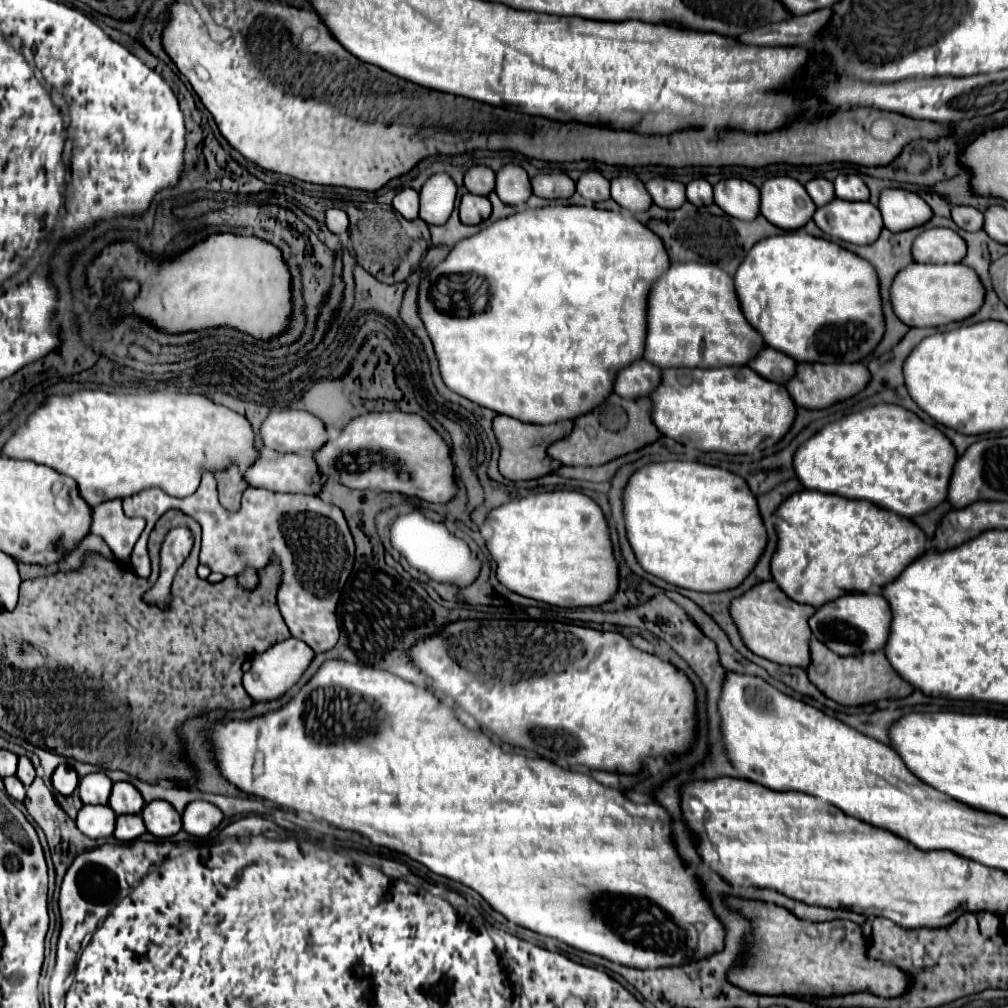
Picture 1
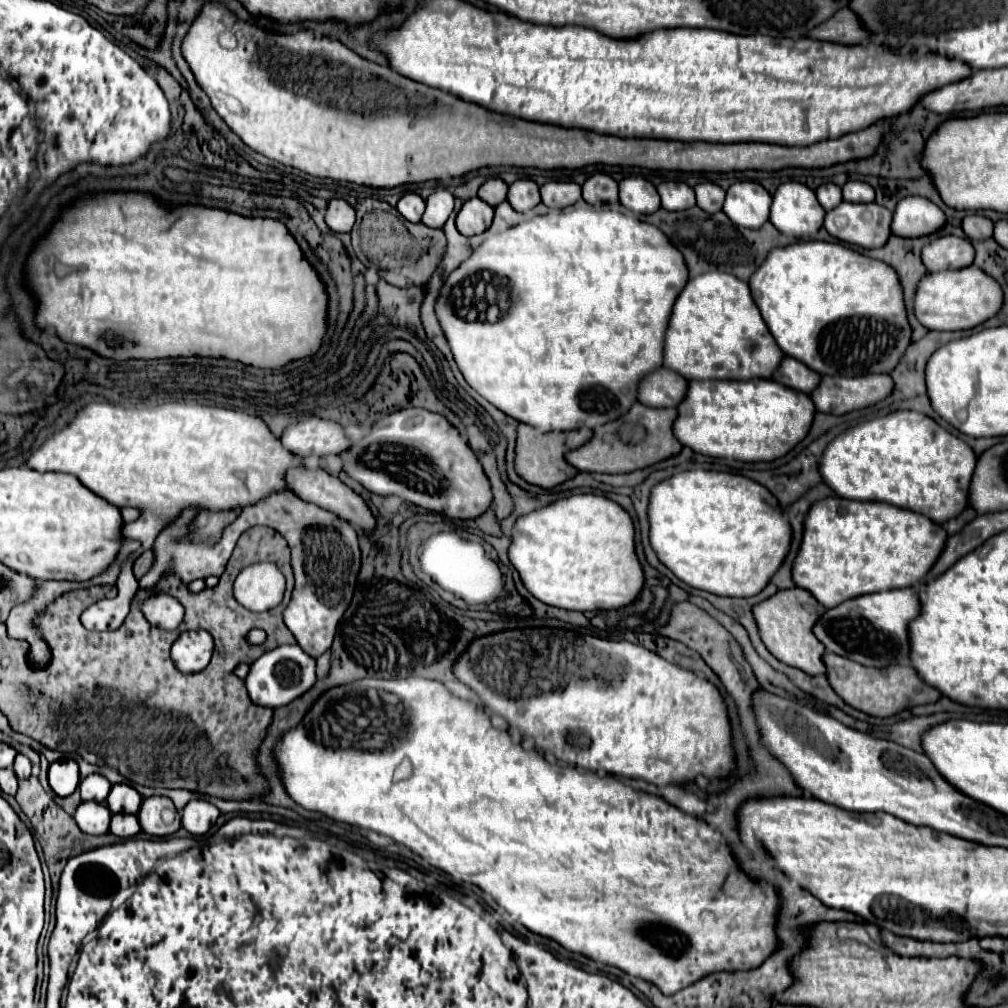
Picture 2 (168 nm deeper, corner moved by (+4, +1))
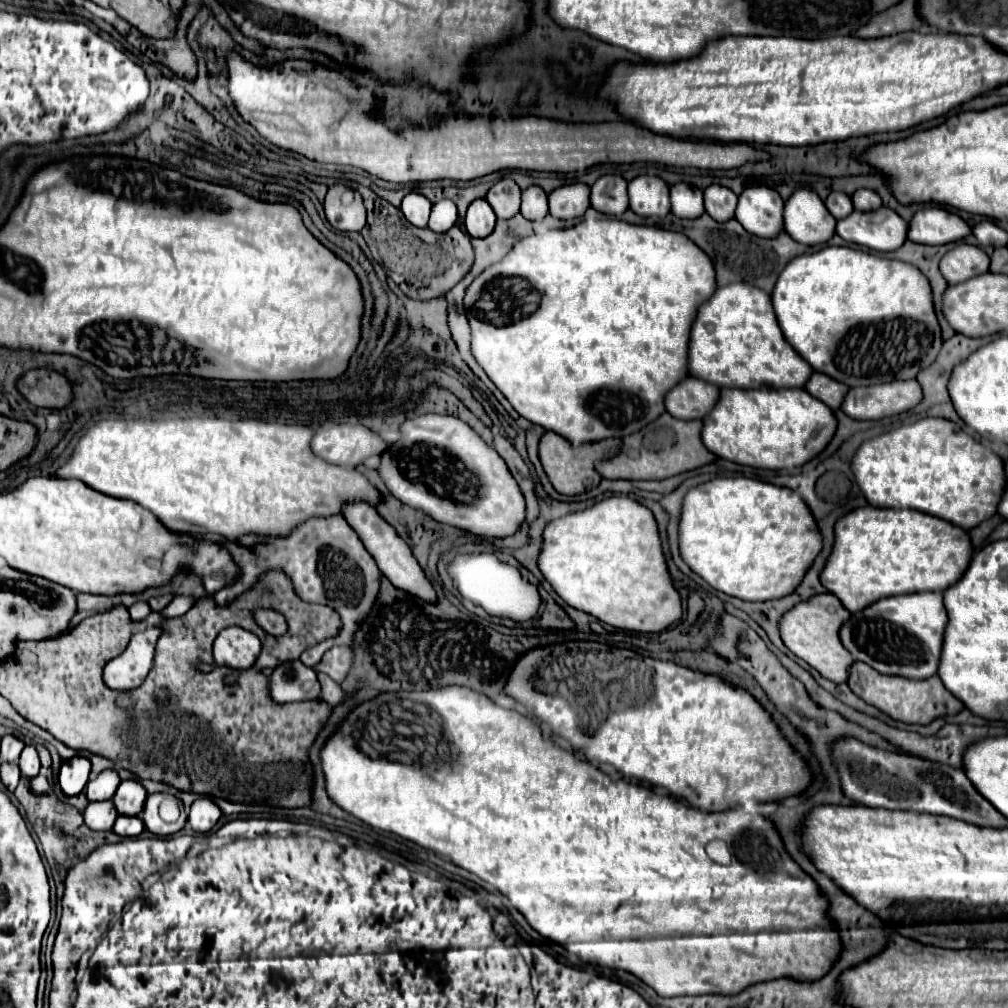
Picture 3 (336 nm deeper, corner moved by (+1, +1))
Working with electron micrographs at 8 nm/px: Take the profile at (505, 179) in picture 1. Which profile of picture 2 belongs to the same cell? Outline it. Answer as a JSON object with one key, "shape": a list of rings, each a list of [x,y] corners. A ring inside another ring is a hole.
{"shape":[[[516,180],[508,186],[508,196],[506,200],[516,208],[516,212],[528,212],[540,202],[540,192],[538,184],[534,180]]]}

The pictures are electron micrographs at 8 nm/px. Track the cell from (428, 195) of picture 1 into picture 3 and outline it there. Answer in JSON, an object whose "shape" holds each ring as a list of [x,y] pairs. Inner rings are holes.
{"shape":[[[439,200],[433,204],[431,218],[429,218],[429,228],[437,234],[447,232],[451,226],[457,222],[457,206],[451,200]]]}

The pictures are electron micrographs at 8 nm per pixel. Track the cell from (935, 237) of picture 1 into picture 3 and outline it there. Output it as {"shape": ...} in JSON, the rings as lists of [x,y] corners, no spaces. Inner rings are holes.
{"shape":[[[959,244],[957,248],[949,250],[941,260],[941,274],[949,284],[961,284],[973,276],[981,276],[989,270],[989,256],[969,244]],[[975,264],[975,274],[973,274]]]}

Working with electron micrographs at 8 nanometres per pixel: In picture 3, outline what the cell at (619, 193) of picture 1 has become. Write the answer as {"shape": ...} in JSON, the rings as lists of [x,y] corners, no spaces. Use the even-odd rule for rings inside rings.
{"shape":[[[637,176],[629,182],[629,208],[639,216],[665,218],[671,212],[669,184],[659,176]]]}

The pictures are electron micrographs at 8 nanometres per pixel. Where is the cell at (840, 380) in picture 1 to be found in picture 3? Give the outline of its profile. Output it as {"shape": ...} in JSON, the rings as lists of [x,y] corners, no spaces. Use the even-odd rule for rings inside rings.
{"shape":[[[895,380],[889,384],[851,388],[843,412],[855,420],[881,420],[915,408],[923,400],[917,380]]]}

